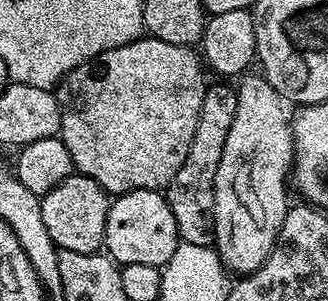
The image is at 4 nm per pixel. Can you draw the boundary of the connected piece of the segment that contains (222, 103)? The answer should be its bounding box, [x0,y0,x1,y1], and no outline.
[166,82,236,247]

